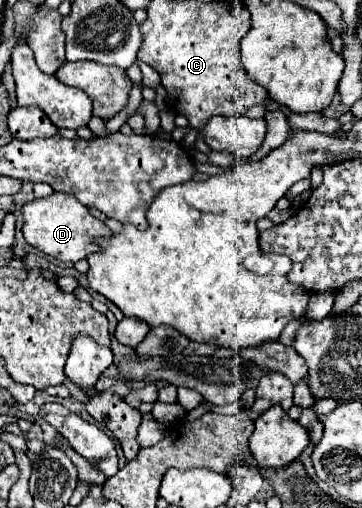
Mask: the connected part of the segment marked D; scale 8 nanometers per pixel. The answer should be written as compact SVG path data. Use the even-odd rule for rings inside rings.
M52 194L48 198L28 202L22 208L22 214L24 214L22 228L24 240L36 250L62 262L78 262L88 254L98 252L100 246L96 244L96 238L108 238L112 234L104 222L96 220L90 214L90 210L70 194Z

